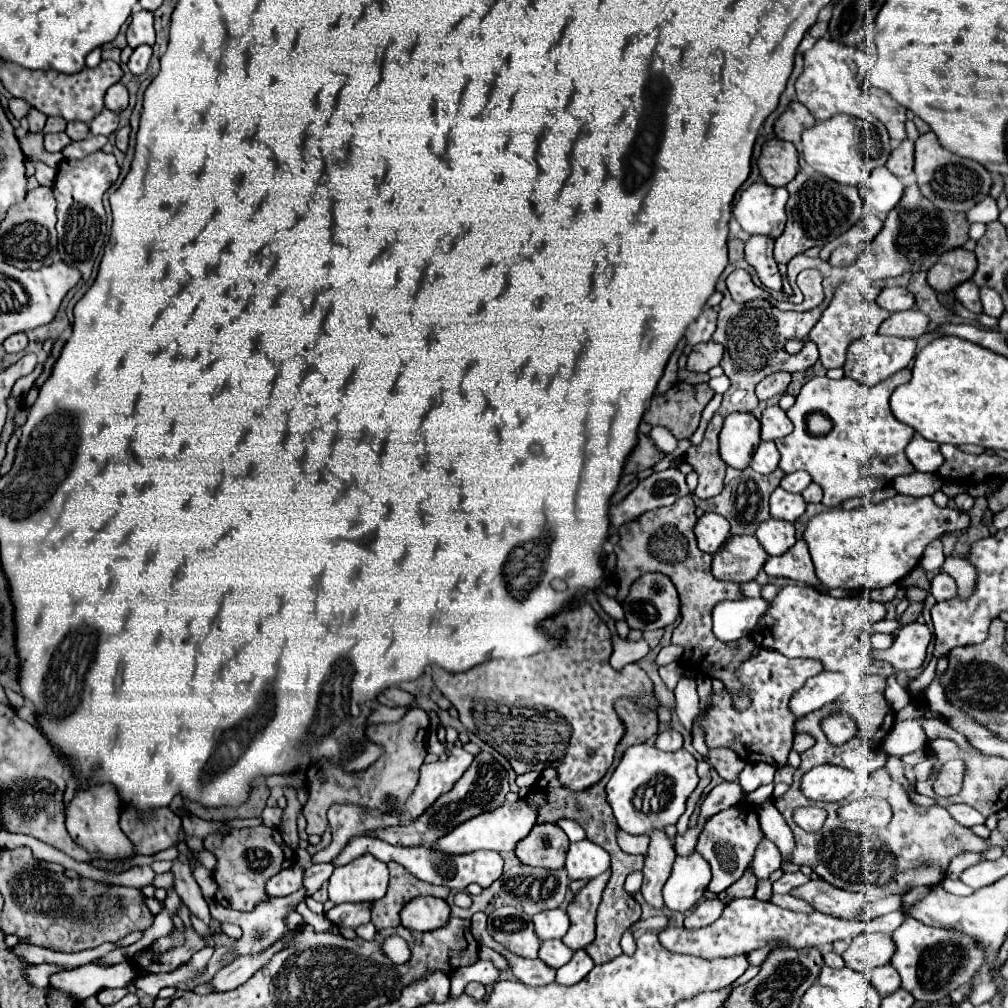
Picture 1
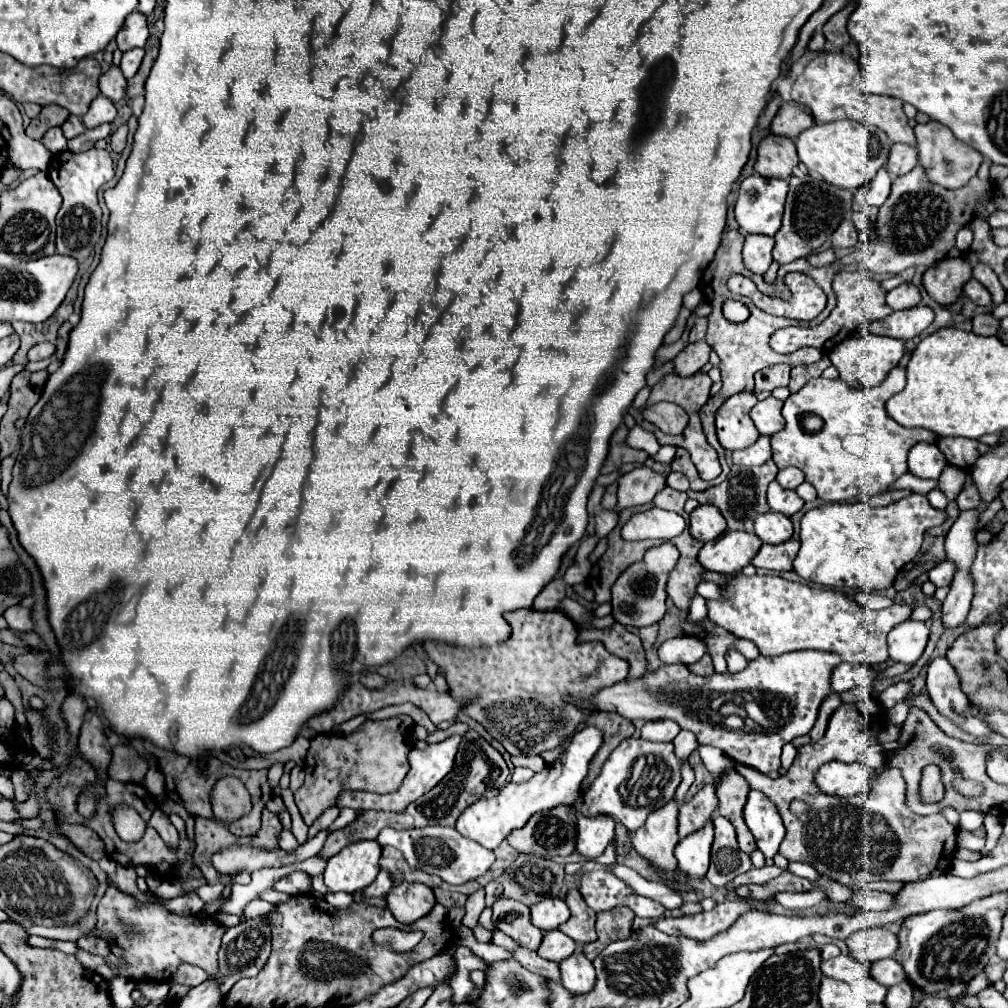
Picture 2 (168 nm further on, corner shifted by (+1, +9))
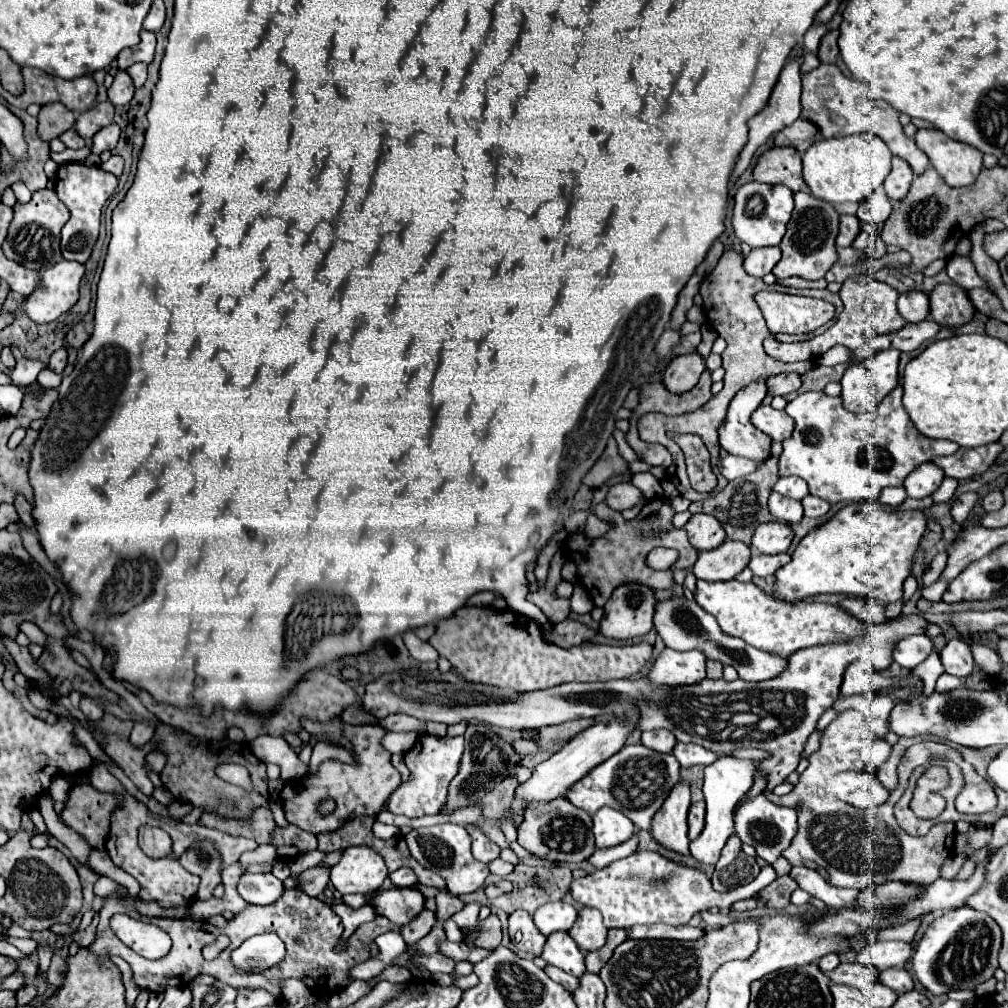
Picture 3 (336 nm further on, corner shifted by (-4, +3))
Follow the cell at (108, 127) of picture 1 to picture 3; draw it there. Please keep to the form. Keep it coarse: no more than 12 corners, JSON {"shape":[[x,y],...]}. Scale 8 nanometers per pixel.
{"shape":[[95,103],[75,121],[75,131],[91,139],[113,123],[113,105]]}

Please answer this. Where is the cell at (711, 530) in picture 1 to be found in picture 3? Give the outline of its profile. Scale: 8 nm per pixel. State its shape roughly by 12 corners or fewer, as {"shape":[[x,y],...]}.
{"shape":[[697,513],[685,525],[689,543],[709,551],[725,541],[713,515]]}

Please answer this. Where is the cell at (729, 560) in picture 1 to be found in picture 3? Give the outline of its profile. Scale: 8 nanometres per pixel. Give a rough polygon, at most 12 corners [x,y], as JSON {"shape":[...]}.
{"shape":[[741,541],[701,551],[693,575],[727,581],[751,559]]}

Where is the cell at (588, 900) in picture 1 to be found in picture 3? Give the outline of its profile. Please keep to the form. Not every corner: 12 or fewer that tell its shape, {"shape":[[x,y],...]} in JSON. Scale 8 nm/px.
{"shape":[[591,907],[579,911],[569,935],[583,953],[601,949],[607,927]]}

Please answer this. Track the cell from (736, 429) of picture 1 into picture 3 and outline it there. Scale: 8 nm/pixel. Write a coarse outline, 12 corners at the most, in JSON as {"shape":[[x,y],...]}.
{"shape":[[765,379],[731,399],[719,427],[727,453],[763,463],[771,439],[755,429],[751,413],[767,395]]}

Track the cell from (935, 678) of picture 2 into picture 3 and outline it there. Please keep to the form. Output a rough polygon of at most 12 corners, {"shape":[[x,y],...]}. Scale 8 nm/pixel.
{"shape":[[943,673],[935,691],[945,693],[957,689],[961,679]]}

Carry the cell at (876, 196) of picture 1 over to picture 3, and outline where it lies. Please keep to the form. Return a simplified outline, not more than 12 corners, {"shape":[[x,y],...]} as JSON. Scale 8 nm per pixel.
{"shape":[[883,189],[859,205],[861,223],[883,225],[891,213],[891,199]]}

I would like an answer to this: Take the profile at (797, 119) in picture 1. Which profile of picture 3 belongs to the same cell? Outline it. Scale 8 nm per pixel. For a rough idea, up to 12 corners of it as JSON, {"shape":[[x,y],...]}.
{"shape":[[807,119],[775,135],[777,147],[793,147],[805,153],[813,141],[821,139],[819,129]]}

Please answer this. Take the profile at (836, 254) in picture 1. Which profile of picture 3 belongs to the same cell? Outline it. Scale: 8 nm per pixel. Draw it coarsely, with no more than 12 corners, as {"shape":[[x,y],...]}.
{"shape":[[841,215],[837,247],[849,247],[861,223],[855,215]]}

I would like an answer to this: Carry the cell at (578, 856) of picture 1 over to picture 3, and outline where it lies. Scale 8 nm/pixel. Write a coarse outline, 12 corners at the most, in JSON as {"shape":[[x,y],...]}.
{"shape":[[613,807],[593,815],[597,847],[613,847],[635,833],[633,821]]}

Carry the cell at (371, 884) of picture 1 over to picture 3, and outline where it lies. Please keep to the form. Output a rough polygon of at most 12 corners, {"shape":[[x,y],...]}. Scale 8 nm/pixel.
{"shape":[[349,847],[331,869],[345,893],[373,893],[387,877],[383,857]]}

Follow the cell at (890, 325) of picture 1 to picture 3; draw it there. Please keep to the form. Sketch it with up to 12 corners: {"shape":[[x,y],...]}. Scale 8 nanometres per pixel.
{"shape":[[933,319],[903,329],[871,341],[875,351],[915,351],[939,333]]}

